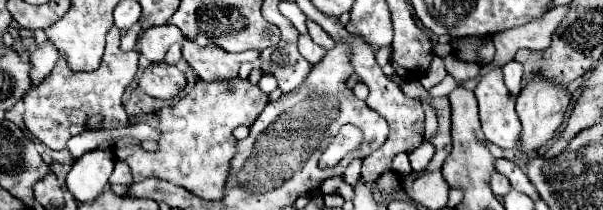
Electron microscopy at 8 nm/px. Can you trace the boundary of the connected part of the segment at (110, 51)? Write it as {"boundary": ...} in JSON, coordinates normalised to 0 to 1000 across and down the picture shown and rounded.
{"boundary":[[[187,129],[177,167],[177,224],[171,252],[167,319],[161,338],[124,348],[124,338],[114,338],[104,281],[98,281],[91,329],[75,367],[75,386],[65,414],[48,424],[41,443],[41,471],[38,471],[41,481],[41,538],[38,538],[41,605],[65,671],[71,671],[81,710],[104,710],[121,643],[138,633],[141,586],[151,548],[171,548],[174,576],[167,614],[197,614],[214,586],[214,557],[201,500],[201,452],[227,348],[231,252],[227,243],[204,252],[197,233],[197,176],[201,176],[197,138]]]}

